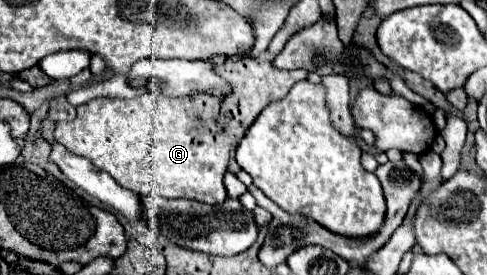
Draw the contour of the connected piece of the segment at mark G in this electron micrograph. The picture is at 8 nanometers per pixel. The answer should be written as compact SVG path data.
M266 57L252 59L224 59L222 63L216 63L216 73L232 83L234 93L226 99L216 99L210 95L190 95L184 99L168 99L164 95L142 95L138 99L94 99L86 105L78 107L78 117L70 123L56 125L54 137L58 143L62 143L70 153L86 157L92 161L100 171L106 171L114 177L114 181L136 195L160 195L166 199L196 199L200 203L208 205L220 205L228 193L222 183L224 173L228 169L230 159L230 147L242 139L250 123L260 115L260 111L286 97L290 87L298 81L304 81L308 77L306 69L294 69L294 71L282 71L274 69L272 61Z

